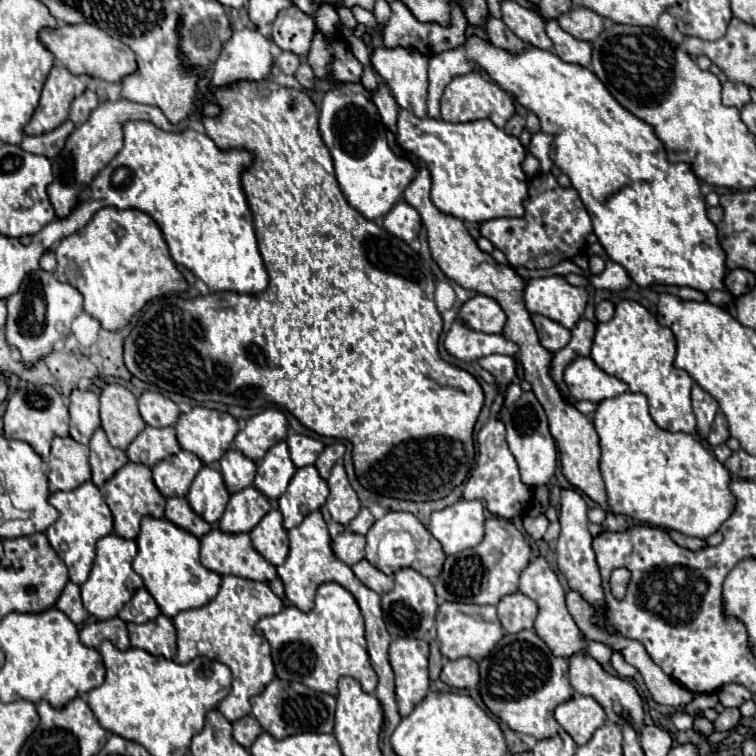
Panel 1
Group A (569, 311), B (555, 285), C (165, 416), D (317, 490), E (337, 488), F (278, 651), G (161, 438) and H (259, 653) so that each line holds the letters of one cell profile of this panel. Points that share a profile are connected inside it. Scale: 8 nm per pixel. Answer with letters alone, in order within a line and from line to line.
A B
C
D
E
F
G
H

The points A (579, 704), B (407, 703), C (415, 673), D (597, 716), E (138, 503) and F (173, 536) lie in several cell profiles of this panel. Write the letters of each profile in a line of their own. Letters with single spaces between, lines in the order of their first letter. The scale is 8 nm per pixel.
A D
B C
E
F

